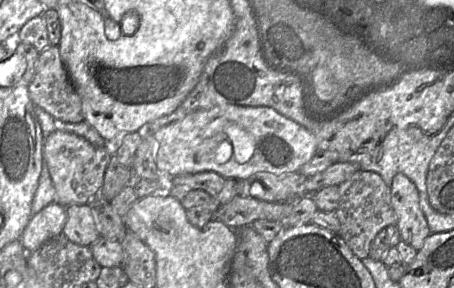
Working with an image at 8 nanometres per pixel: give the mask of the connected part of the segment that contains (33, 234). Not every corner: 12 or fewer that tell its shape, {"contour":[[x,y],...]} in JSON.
{"contour":[[57,202],[33,214],[21,235],[33,252],[62,234],[66,207]]}

